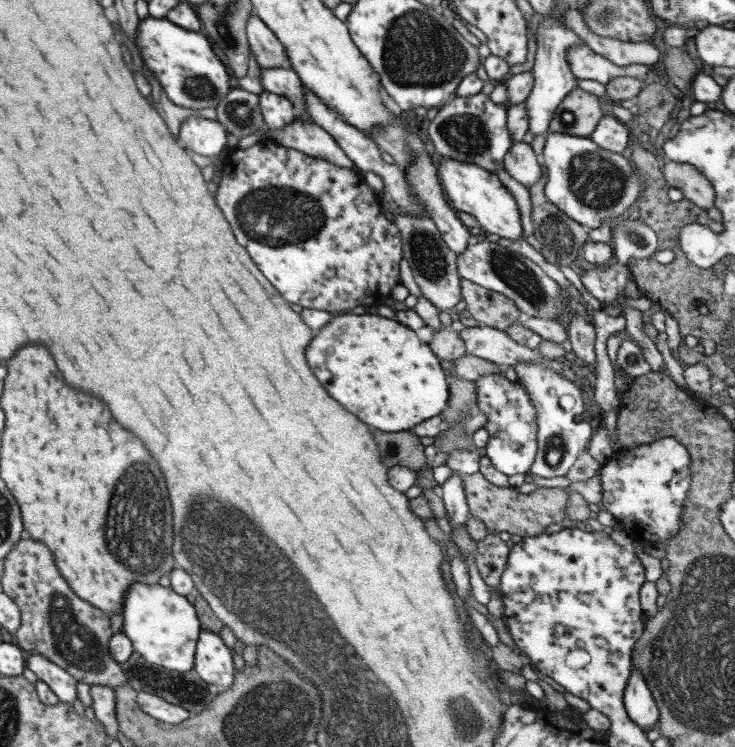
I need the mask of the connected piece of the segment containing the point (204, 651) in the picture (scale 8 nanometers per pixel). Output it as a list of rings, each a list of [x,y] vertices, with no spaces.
[[[200,628],[192,669],[203,682],[217,686],[218,690],[229,688],[235,671],[232,653],[224,646],[218,633]]]

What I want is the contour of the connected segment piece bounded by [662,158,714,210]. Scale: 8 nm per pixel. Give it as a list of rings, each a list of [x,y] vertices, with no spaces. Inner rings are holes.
[[[664,159],[662,176],[668,187],[679,189],[683,199],[696,204],[703,210],[713,206],[714,190],[704,175],[699,174],[689,164]]]

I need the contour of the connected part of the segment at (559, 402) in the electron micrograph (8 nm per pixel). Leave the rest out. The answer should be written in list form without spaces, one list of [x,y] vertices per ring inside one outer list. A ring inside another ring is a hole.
[[[531,363],[513,365],[516,380],[524,388],[536,410],[536,455],[529,473],[541,478],[564,476],[575,459],[583,453],[591,438],[591,426],[583,414],[581,393],[570,377],[564,377],[546,366]]]

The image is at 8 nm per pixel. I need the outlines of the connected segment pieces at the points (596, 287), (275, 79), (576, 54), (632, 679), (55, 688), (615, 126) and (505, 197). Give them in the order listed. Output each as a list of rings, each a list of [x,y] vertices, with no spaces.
[[[617,262],[587,269],[580,280],[589,294],[599,302],[618,304],[624,284],[630,279],[629,266]]]
[[[290,68],[260,69],[259,82],[263,91],[271,92],[291,102],[292,108],[295,110],[295,119],[314,123],[310,120],[306,106],[304,106],[303,88],[299,77]]]
[[[587,46],[569,48],[565,54],[565,61],[569,63],[571,75],[575,79],[595,80],[603,86],[618,77],[637,78],[643,82],[648,71],[648,66],[642,64],[625,66],[611,64],[609,60],[591,51]]]
[[[634,666],[630,670],[622,701],[629,720],[637,726],[647,728],[658,721],[659,710],[653,696],[641,678],[641,673]]]
[[[29,654],[26,665],[33,674],[44,682],[62,703],[72,702],[76,698],[76,680],[65,669],[48,661],[44,656]]]
[[[605,114],[588,137],[599,148],[617,154],[626,153],[629,133],[624,120],[619,120],[612,115]]]
[[[457,160],[441,161],[436,175],[439,176],[445,196],[454,210],[470,214],[479,223],[479,228],[497,234],[500,238],[507,238],[513,242],[513,246],[515,245],[521,234],[519,211],[515,200],[496,175],[473,164],[461,164]]]

